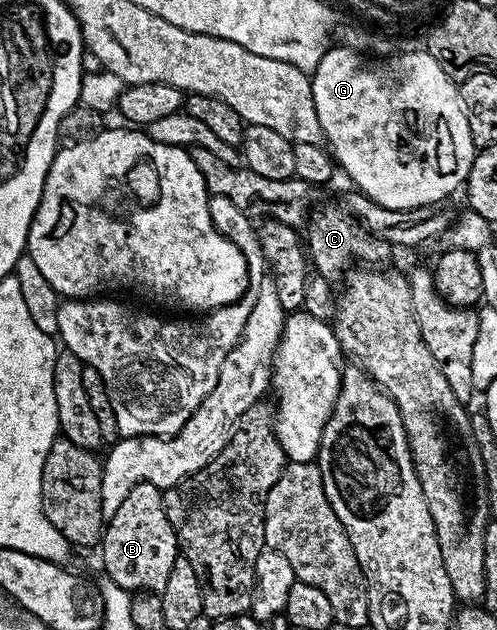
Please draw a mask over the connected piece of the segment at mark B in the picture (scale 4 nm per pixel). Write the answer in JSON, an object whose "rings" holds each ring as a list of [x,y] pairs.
{"rings":[[[131,484],[125,490],[126,497],[118,509],[111,516],[109,513],[100,541],[105,575],[125,592],[160,594],[168,586],[168,574],[172,574],[172,566],[180,555],[178,539],[162,501],[163,489],[155,484]]]}

